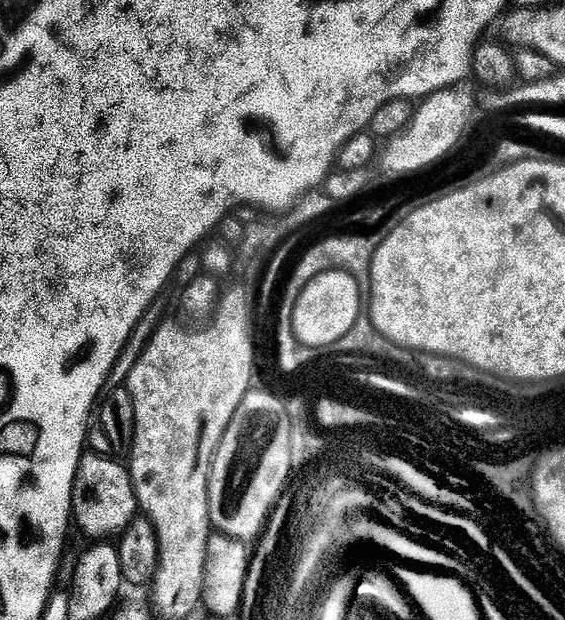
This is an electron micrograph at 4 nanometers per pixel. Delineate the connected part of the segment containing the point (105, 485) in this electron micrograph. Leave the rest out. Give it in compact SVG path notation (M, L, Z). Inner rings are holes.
M85 452L76 470L72 490L73 520L91 540L98 541L123 532L137 516L139 503L133 489L131 472L127 466L114 461L115 458L101 453Z

